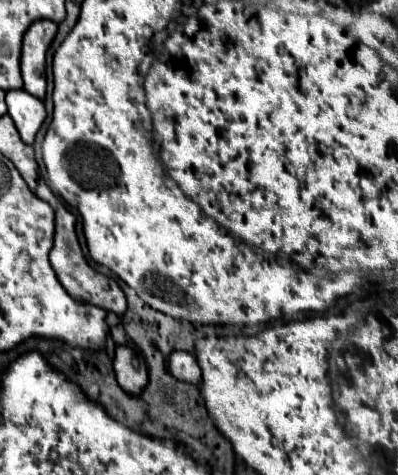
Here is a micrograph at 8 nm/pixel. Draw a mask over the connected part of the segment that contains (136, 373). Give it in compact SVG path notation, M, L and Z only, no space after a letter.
M116 347L114 373L118 385L132 397L142 395L148 385L148 369L146 361L128 347Z

